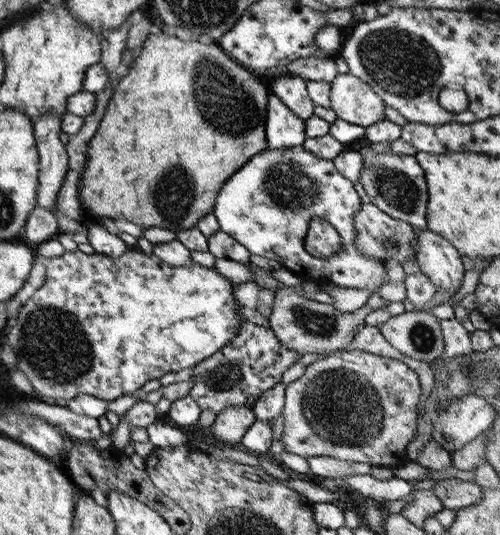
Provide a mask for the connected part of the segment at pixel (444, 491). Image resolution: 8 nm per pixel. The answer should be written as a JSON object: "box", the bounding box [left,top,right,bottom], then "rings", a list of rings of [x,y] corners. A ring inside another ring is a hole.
{"box":[431,475,482,512],"rings":[[[466,475],[435,481],[431,488],[445,509],[456,512],[462,507],[477,503],[482,496],[482,488]]]}

